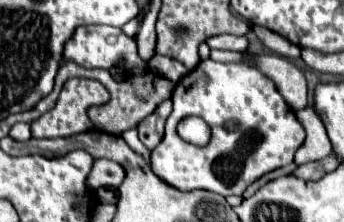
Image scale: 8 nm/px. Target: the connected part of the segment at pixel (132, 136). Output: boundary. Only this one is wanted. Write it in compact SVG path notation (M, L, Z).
M130 128L130 130L126 130L126 132L122 134L122 138L124 138L126 144L128 144L132 150L136 150L136 154L140 154L140 156L148 162L148 166L150 166L150 150L140 142L138 130L136 130L136 128Z

